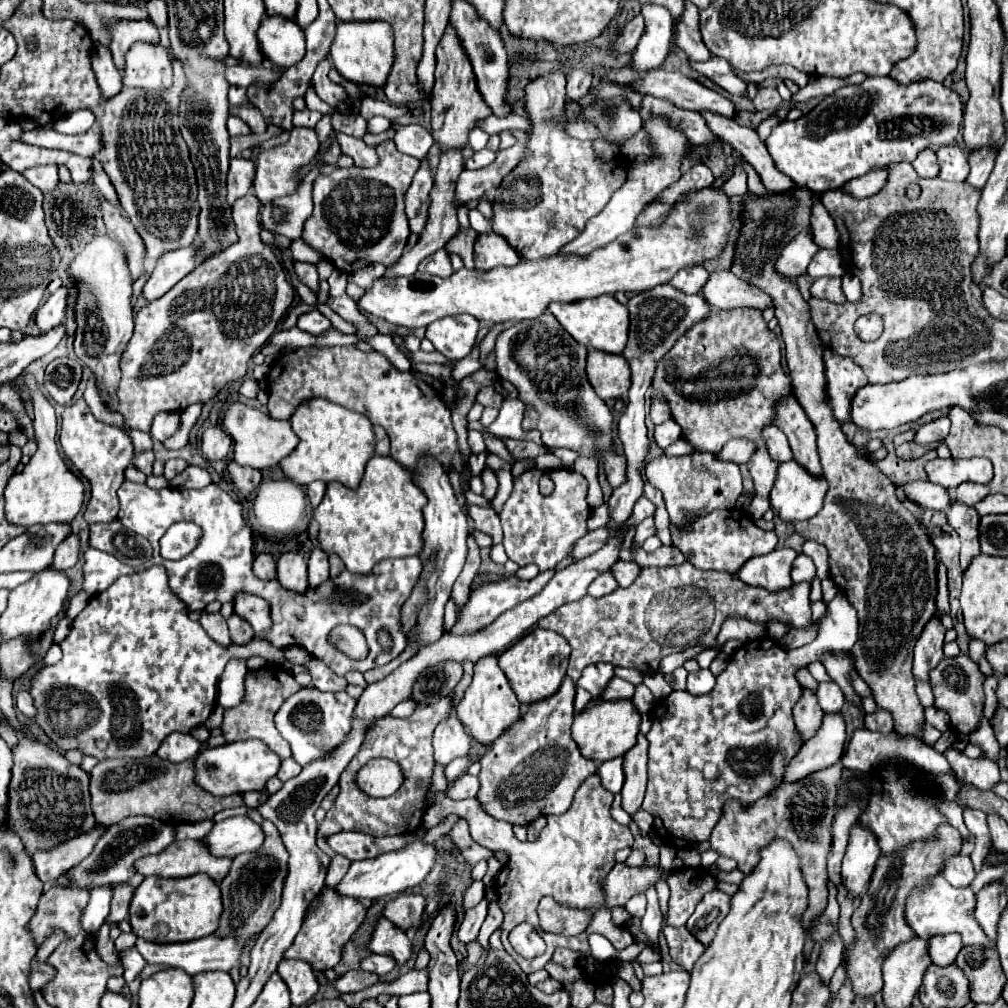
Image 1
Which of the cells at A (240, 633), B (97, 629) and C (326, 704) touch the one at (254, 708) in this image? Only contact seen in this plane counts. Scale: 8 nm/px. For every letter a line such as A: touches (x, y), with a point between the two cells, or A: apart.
A: apart
B: touches (277, 664)
C: touches (287, 742)

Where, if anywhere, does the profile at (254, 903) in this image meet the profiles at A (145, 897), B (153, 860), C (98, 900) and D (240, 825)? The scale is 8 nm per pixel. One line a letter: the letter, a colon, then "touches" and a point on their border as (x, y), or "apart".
A: touches (222, 907)
B: touches (228, 870)
C: apart
D: touches (255, 850)

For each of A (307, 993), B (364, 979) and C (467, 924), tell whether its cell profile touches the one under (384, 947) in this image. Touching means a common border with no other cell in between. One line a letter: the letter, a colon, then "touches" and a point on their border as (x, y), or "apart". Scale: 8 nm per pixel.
A: apart
B: apart
C: apart

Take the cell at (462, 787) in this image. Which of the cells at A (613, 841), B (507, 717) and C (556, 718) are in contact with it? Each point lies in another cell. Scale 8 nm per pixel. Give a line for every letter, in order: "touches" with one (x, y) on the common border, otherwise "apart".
A: touches (460, 799)
B: apart
C: touches (479, 782)

